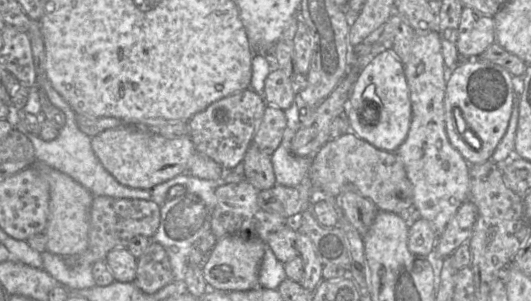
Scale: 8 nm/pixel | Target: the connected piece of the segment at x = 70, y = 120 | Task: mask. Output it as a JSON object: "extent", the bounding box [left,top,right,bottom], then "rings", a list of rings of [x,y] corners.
{"extent":[25,76,151,200],"rings":[[[44,76],[42,87],[50,102],[65,114],[65,124],[59,130],[58,136],[51,141],[45,141],[41,139],[40,136],[32,133],[25,134],[34,146],[37,159],[36,163],[47,165],[70,176],[90,191],[93,196],[151,200],[151,190],[125,186],[119,183],[116,178],[105,169],[92,149],[91,137],[78,128],[76,113],[69,103],[53,88],[48,76]]]}

